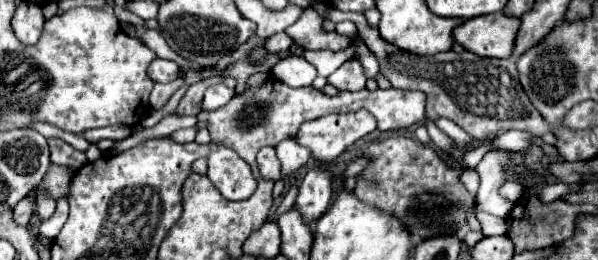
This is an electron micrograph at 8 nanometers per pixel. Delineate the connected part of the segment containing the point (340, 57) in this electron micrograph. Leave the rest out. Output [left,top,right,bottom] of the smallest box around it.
[303,45,355,78]

